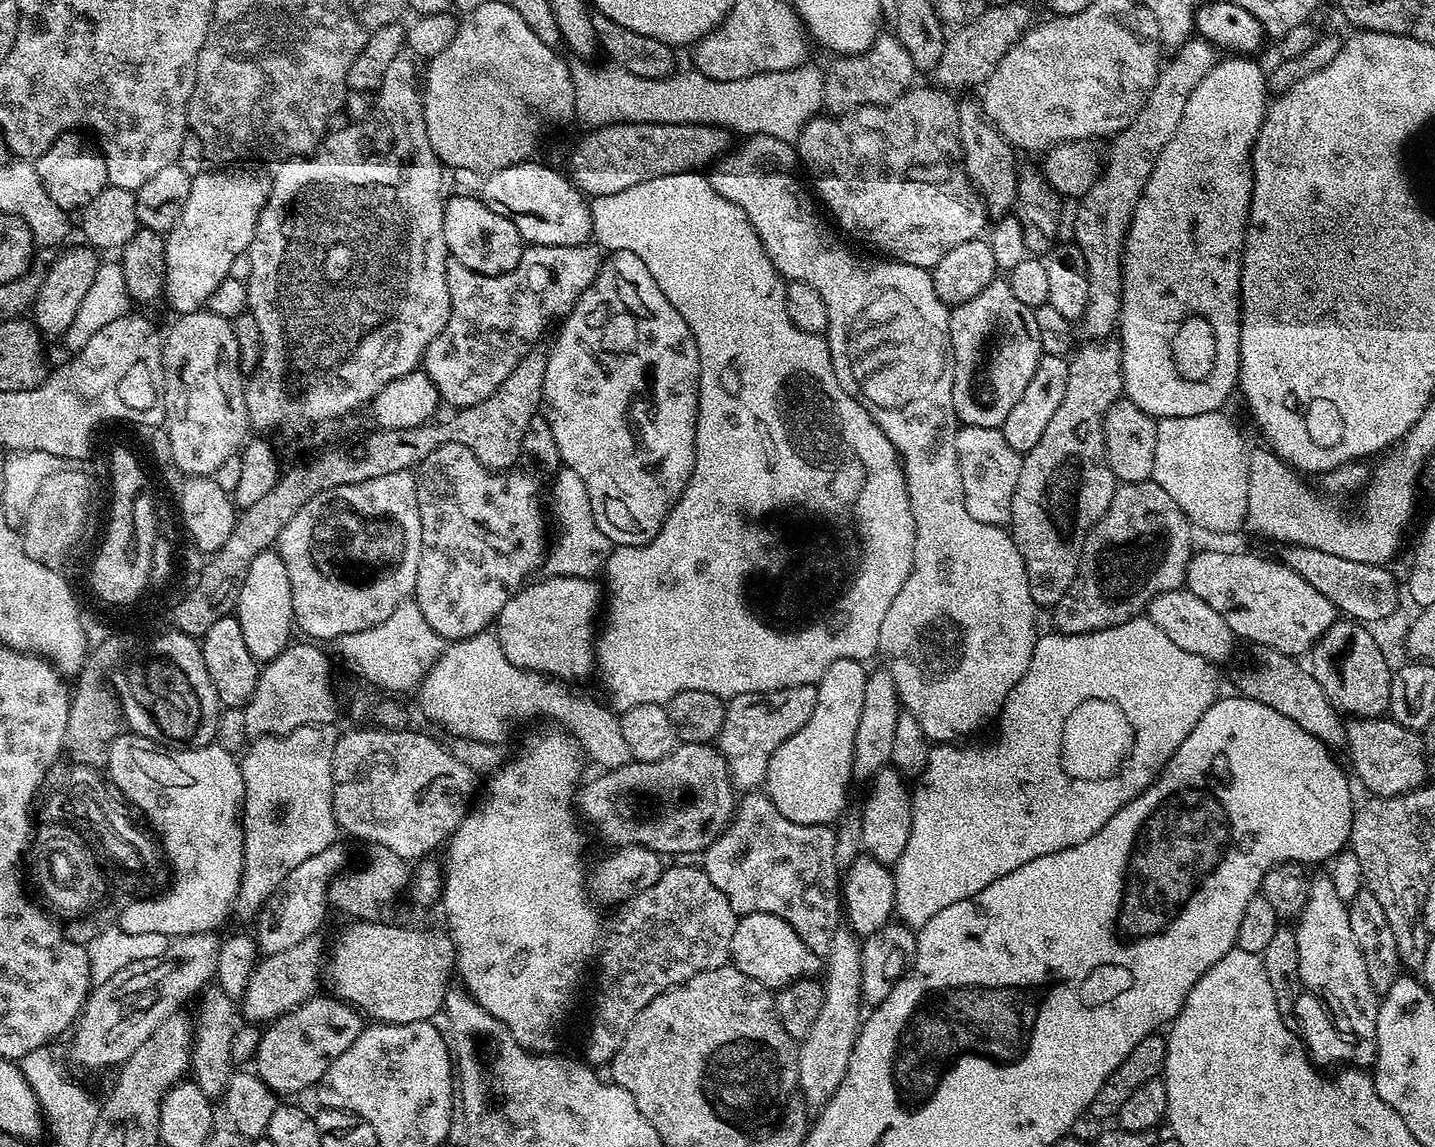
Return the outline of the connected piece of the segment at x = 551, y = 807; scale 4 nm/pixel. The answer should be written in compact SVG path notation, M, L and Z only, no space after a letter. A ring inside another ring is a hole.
M567 731L544 732L536 736L520 752L517 760L512 760L508 768L501 767L498 774L493 775L488 784L489 796L480 804L477 812L469 811L463 823L457 831L453 832L447 841L448 853L442 859L442 872L444 887L442 889L442 905L444 904L444 916L448 919L447 935L450 937L452 946L456 950L455 967L458 969L458 976L461 976L463 987L469 996L476 1001L480 1007L485 1008L495 1020L501 1020L508 1033L512 1035L529 1052L537 1054L548 1054L553 1051L556 1044L556 1031L560 1023L568 1016L568 1007L580 988L580 979L588 968L588 963L593 963L598 952L598 945L601 943L600 916L591 908L588 901L589 889L586 887L586 874L584 878L584 854L580 851L580 828L572 824L572 812L574 816L574 788L572 784L579 785L580 771L586 765L582 749Z

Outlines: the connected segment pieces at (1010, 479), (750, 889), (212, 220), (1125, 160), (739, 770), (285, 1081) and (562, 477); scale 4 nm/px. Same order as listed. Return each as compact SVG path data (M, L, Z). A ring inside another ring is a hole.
M973 424L961 427L956 434L956 449L960 455L960 471L965 481L966 508L978 522L989 526L1004 526L1012 518L1012 499L1024 465L1023 455L1010 446L1000 428L983 428Z
M748 794L745 800L743 797L739 801L731 824L703 853L702 867L710 882L728 899L737 917L760 913L782 918L808 947L812 944L812 940L804 936L804 932L808 932L808 920L800 920L800 916L812 916L812 920L816 920L816 900L832 900L832 912L842 912L842 869L836 862L836 852L828 852L828 836L833 829L827 824L813 824L810 830L780 832L780 824L785 823L784 815L767 794L752 795L756 794Z
M205 170L193 176L190 194L182 208L178 222L167 233L164 242L166 258L166 274L164 275L164 296L176 314L198 312L207 305L210 294L228 276L234 258L245 255L252 247L252 239L256 233L256 220L260 209L266 203L266 188L259 184L248 172L211 172Z
M1189 38L1171 56L1172 61L1169 64L1167 61L1161 67L1138 114L1134 114L1132 121L1121 132L1111 137L1112 149L1106 152L1106 163L1100 179L1078 200L1074 242L1086 258L1086 274L1090 278L1090 298L1078 328L1083 335L1084 332L1088 335L1089 341L1103 341L1117 331L1124 289L1124 239L1128 237L1128 227L1144 193L1144 183L1150 178L1153 163L1160 157L1160 151L1166 142L1170 142L1174 130L1178 130L1182 110L1186 110L1186 102L1190 102L1194 86L1198 86L1198 82L1202 82L1202 78L1206 78L1208 71L1218 63L1217 49L1207 40L1199 38Z
M810 684L779 688L776 692L757 690L727 701L725 722L718 737L718 747L728 762L728 771L737 781L744 780L748 790L755 784L763 785L768 779L772 756L810 718L816 705L816 688Z
M339 999L335 1004L306 1003L304 1016L292 1016L288 1012L279 1020L271 1021L263 1029L260 1045L256 1051L254 1072L259 1076L261 1085L276 1094L300 1092L308 1087L311 1089L319 1084L322 1078L320 1064L316 1064L312 1072L284 1072L284 1068L288 1068L288 1052L292 1052L292 1048L304 1048L304 1052L312 1056L312 1048L316 1048L316 1060L320 1060L320 1048L324 1048L324 1060L328 1060L328 1056L338 1058L338 1054L342 1054L343 1050L353 1044L363 1027L364 1020L361 1013ZM320 1016L324 1016L324 1020L320 1020ZM304 1040L308 1040L308 1044L304 1044Z
M573 468L559 469L556 481L552 484L552 512L560 523L560 537L556 545L549 547L541 560L528 560L533 574L592 574L605 571L609 555L614 547L612 541L597 526L592 517L592 503L588 497L588 487Z

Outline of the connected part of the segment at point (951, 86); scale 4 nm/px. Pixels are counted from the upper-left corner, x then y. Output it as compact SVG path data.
M1012 2L1004 6L989 5L989 8L974 20L963 25L944 41L942 58L938 58L935 68L931 69L931 83L938 89L956 94L960 89L983 85L990 72L996 68L1002 57L1027 32L1030 21L1029 8L1020 3Z

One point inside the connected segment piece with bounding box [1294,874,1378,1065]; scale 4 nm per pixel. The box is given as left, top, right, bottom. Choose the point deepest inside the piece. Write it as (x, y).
(1331, 968)

